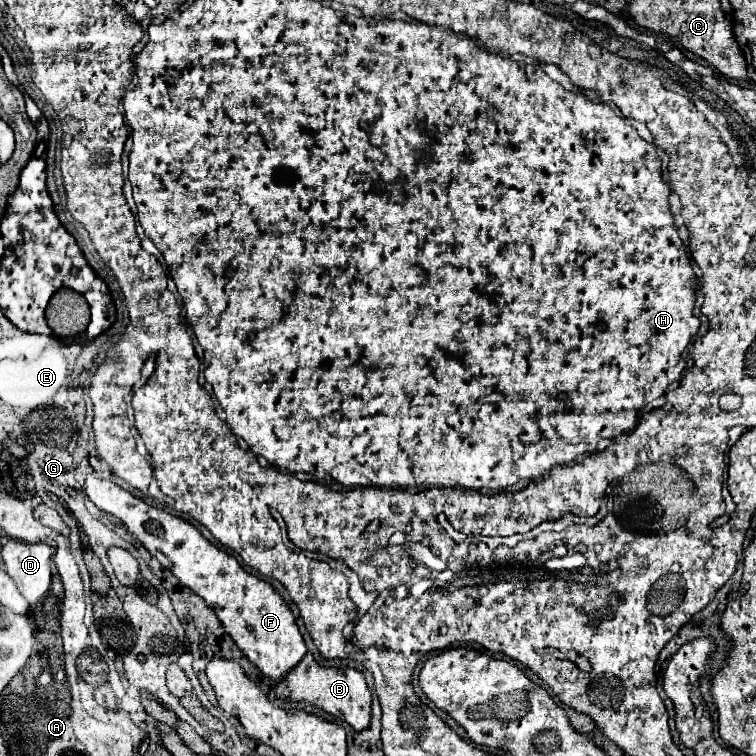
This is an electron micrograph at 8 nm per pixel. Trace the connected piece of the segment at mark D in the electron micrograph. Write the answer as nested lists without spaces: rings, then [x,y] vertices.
[[[7,540],[1,550],[7,574],[29,604],[43,598],[51,586],[51,554],[47,544],[21,544],[17,540]]]

